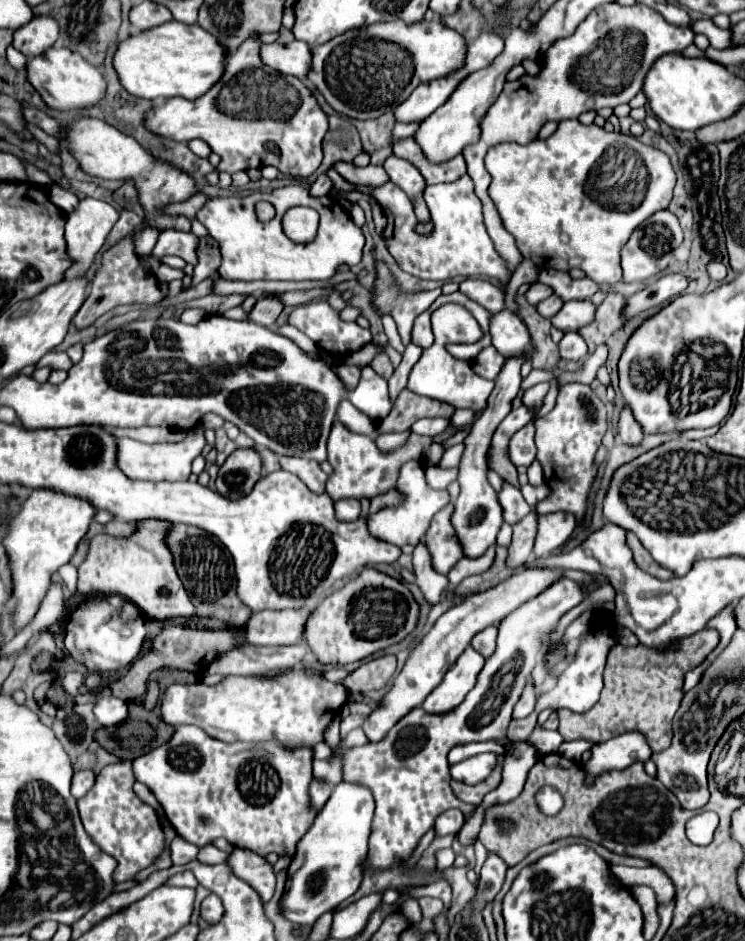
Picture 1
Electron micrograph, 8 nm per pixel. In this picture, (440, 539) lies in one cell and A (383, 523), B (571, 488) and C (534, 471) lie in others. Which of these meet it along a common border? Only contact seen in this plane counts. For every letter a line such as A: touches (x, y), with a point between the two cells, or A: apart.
A: touches (431, 520)
B: apart
C: apart

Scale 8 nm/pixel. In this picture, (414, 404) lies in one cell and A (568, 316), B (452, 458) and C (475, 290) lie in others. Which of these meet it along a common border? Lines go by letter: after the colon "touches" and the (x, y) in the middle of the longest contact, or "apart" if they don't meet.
A: apart
B: apart
C: apart

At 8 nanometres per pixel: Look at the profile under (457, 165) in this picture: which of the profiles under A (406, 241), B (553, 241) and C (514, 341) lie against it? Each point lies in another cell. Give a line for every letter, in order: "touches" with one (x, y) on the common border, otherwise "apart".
A: touches (448, 182)
B: apart
C: apart

